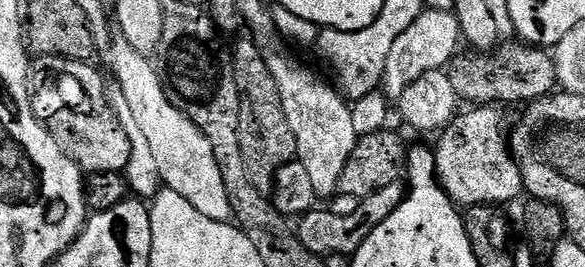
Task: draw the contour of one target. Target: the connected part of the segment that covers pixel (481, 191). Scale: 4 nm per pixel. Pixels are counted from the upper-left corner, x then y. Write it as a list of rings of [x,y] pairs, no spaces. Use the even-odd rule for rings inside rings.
[[[478,106],[467,113],[460,112],[451,124],[440,132],[433,156],[435,174],[445,192],[456,205],[468,209],[477,205],[499,205],[501,201],[515,201],[524,196],[523,170],[510,144],[508,134],[503,133],[503,115],[496,106]]]

